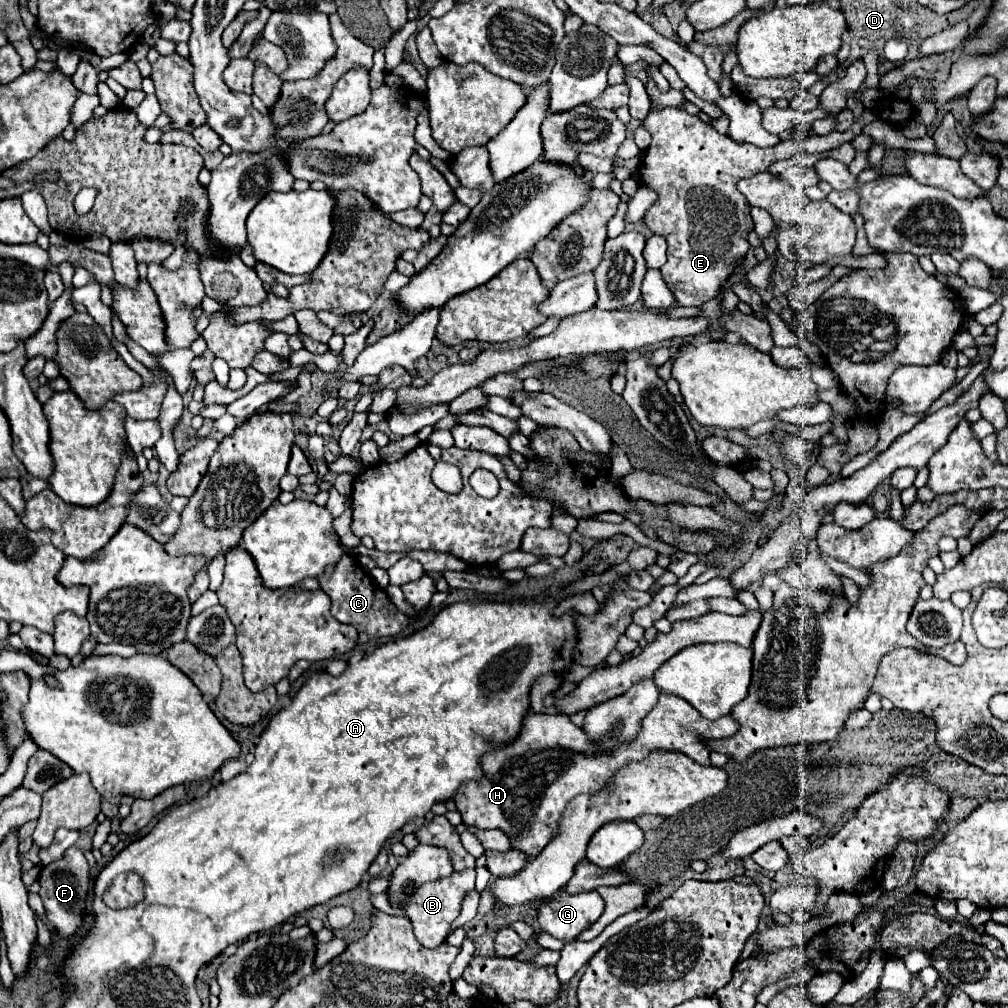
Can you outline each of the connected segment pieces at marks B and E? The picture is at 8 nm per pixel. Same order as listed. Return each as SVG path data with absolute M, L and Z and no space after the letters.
M472 868L464 870L462 874L454 872L448 878L422 884L418 890L412 892L412 896L406 902L402 902L402 904L390 902L390 906L400 908L400 910L404 910L408 914L408 918L410 918L410 922L414 926L414 936L420 940L420 944L424 944L424 946L428 946L428 944L440 946L446 940L446 934L450 930L452 920L460 914L464 894L474 888L474 878L476 878L476 872Z
M680 108L652 110L644 126L652 134L652 144L644 152L644 158L638 166L638 176L640 186L650 188L658 194L658 200L646 210L644 222L652 234L664 236L668 244L666 250L668 260L660 268L660 272L670 292L674 294L678 306L702 306L704 302L720 294L722 286L728 282L732 274L732 268L736 268L750 250L748 242L748 234L752 232L750 208L744 196L738 192L736 184L742 178L752 176L754 172L766 172L778 160L792 158L804 144L796 144L794 140L782 140L774 148L736 144L728 136L718 134L712 126L704 124L698 116L690 116Z

